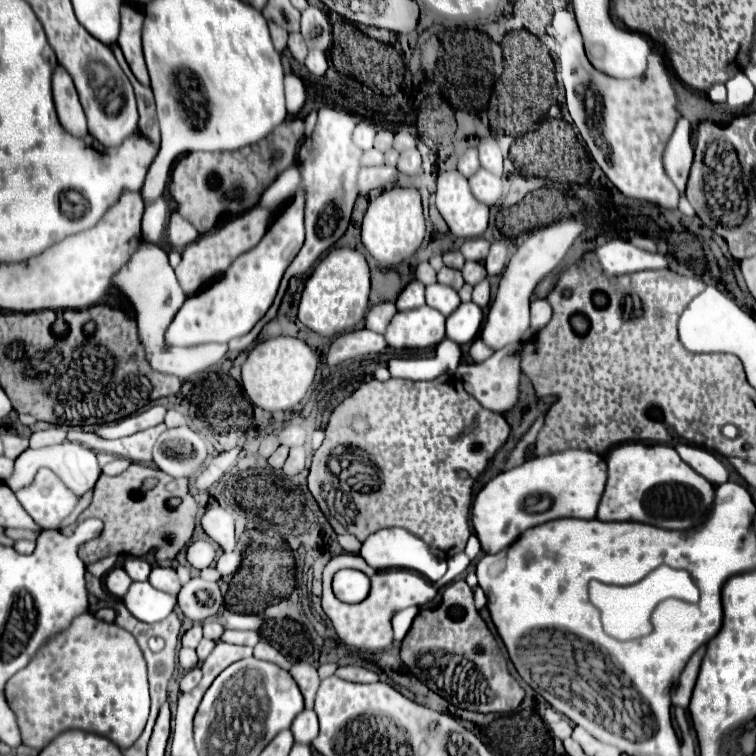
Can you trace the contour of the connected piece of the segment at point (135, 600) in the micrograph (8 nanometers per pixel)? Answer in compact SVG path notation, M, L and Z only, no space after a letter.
M134 582L122 602L130 610L130 614L148 624L164 620L176 606L174 596L156 590L150 582Z

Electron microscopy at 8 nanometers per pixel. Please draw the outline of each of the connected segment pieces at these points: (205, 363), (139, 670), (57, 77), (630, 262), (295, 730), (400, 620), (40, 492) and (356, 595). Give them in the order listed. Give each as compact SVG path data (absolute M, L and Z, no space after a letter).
M208 344L208 346L194 346L194 348L168 348L172 356L168 356L168 374L180 376L180 380L190 378L196 372L206 370L222 360L226 354L226 344Z
M84 614L78 616L70 628L60 632L60 636L48 640L48 644L32 658L32 662L8 680L6 700L18 716L22 744L34 750L46 748L60 732L70 728L94 732L112 740L120 748L130 748L140 738L150 712L146 662L132 634L116 624L94 618L94 614Z
M58 66L54 70L52 92L54 92L54 104L56 104L58 120L64 126L64 130L76 138L86 136L88 126L86 126L86 116L84 116L82 104L78 100L78 92L74 88L72 76L62 66Z
M610 240L604 246L594 248L592 256L596 258L600 270L608 276L622 276L640 270L658 270L668 266L662 254L646 252L624 240Z
M302 710L292 722L292 734L296 742L310 744L318 736L318 716L314 710Z
M406 608L404 612L398 612L394 618L392 618L392 626L394 626L394 644L398 646L402 642L402 638L406 636L406 632L410 630L412 626L412 620L414 616L418 614L418 608Z
M42 468L36 474L30 486L20 488L16 492L16 498L24 510L36 520L36 524L54 530L60 528L62 520L78 504L76 494L64 486L56 474L52 474L46 468Z
M340 570L334 576L332 588L342 602L362 602L368 596L370 580L360 570Z

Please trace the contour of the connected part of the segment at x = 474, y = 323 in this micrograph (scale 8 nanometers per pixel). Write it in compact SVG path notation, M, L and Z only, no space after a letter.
M474 302L460 304L446 318L446 338L456 344L468 344L478 336L482 320L484 320L484 314Z

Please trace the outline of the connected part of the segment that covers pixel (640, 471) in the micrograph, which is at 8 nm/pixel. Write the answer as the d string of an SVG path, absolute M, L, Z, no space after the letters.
M624 442L606 454L606 462L608 462L608 480L606 480L606 488L604 488L604 494L598 506L598 516L596 516L602 522L634 520L634 522L652 524L658 528L668 528L668 530L688 530L698 526L706 516L704 512L708 512L712 506L714 486L704 476L694 472L678 456L678 452L668 444Z

